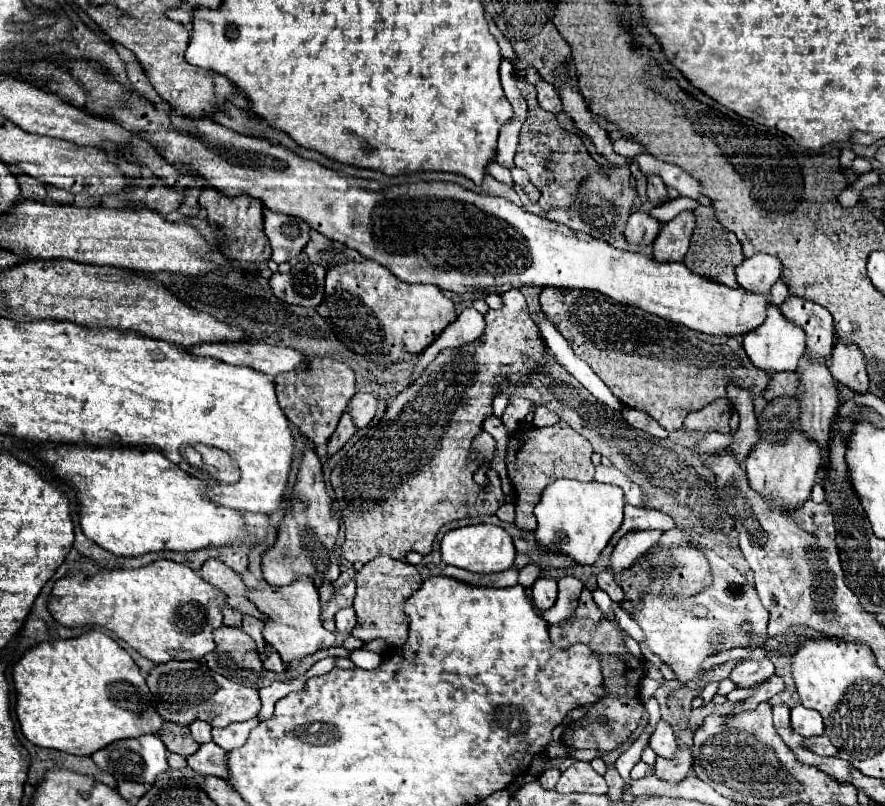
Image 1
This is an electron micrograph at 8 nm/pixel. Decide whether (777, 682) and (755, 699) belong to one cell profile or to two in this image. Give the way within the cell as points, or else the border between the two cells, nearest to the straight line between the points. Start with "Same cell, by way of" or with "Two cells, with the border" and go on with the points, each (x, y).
Same cell, by way of (765, 686)

